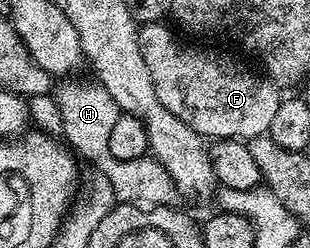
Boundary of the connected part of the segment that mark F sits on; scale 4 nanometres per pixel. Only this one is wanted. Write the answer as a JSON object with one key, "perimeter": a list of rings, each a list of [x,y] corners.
{"perimeter":[[[157,22],[143,25],[139,29],[141,54],[161,105],[203,138],[239,138],[248,142],[253,137],[265,135],[270,122],[274,122],[274,113],[280,105],[281,89],[267,75],[259,71],[251,72],[246,65],[239,64],[228,56],[219,56],[216,52],[183,44],[175,36],[177,33],[166,25],[167,23]]]}

